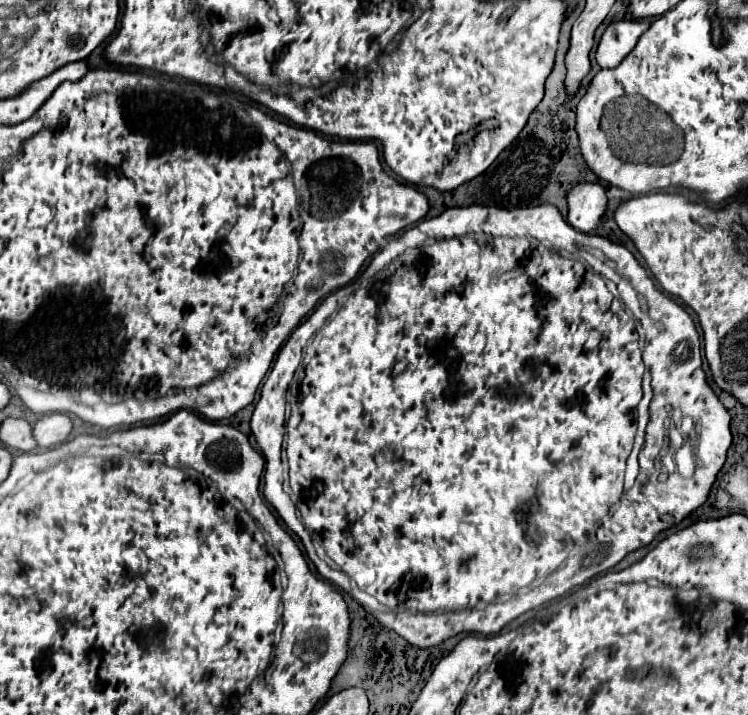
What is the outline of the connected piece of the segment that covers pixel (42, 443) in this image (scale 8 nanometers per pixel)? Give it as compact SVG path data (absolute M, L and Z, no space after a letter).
M62 413L44 415L32 427L32 435L34 435L38 447L42 447L42 449L64 443L68 439L70 431L72 431L72 421Z

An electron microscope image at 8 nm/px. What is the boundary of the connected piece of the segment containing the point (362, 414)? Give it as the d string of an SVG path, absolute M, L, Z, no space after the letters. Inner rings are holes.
M472 205L472 207L452 207L452 209L446 209L444 213L440 213L438 217L420 221L418 225L406 229L398 241L400 241L402 247L406 247L406 249L400 249L398 255L394 255L394 259L390 259L390 263L388 263L384 269L380 269L378 273L374 273L372 279L364 279L364 277L356 279L356 281L350 285L350 293L348 293L348 295L346 295L346 287L344 287L344 289L332 293L332 295L338 295L338 297L326 297L326 299L322 301L322 305L308 317L308 321L302 323L300 327L296 327L296 331L288 337L288 341L282 345L282 349L280 349L280 353L278 353L278 357L276 357L276 361L274 361L270 373L268 373L268 379L264 379L264 385L262 385L262 391L260 391L260 399L258 399L256 407L254 407L254 415L252 415L250 427L252 427L252 433L254 433L254 437L256 437L256 443L258 443L260 451L262 451L262 455L264 455L264 459L266 459L263 496L272 503L272 507L274 507L274 509L278 511L278 515L286 521L286 525L288 525L288 527L302 539L302 543L304 543L305 551L307 553L306 555L311 559L312 563L316 565L318 573L320 573L324 579L328 579L328 581L332 581L334 585L338 585L340 590L348 593L366 612L374 615L374 617L378 619L378 622L382 623L386 629L396 631L396 633L398 633L400 637L404 637L410 645L420 647L420 649L426 649L426 647L440 645L440 643L444 643L446 639L450 639L450 637L454 637L454 635L458 635L458 633L482 633L482 635L494 635L494 633L498 633L504 625L508 625L512 619L516 619L518 615L522 615L534 608L539 608L542 605L549 603L554 598L562 597L562 595L571 592L574 588L589 582L590 579L596 577L598 573L602 573L602 571L614 567L616 563L620 563L630 551L636 551L636 549L646 547L648 543L652 543L652 539L654 539L660 531L674 527L674 525L680 523L688 513L692 513L694 509L698 509L698 507L706 501L708 491L710 491L710 487L712 487L712 483L714 483L718 471L722 469L722 465L724 465L724 461L726 461L726 451L728 451L728 447L730 447L730 443L732 443L732 435L730 435L730 415L728 415L728 411L724 409L724 405L720 403L720 399L716 397L716 393L714 393L714 391L710 389L710 385L706 383L706 375L704 375L704 371L702 371L702 357L700 357L698 331L696 331L696 325L694 325L692 317L690 317L678 303L674 303L670 297L666 297L664 293L660 293L660 291L656 289L654 281L646 275L646 271L640 267L640 263L634 259L634 255L632 255L622 243L614 242L597 234L590 235L588 233L576 231L574 227L570 227L570 225L562 219L562 215L558 213L558 209L552 207L552 205L536 205L536 207L526 207L526 209L514 209L514 211L506 211L506 209L500 209L500 207L480 207L480 205ZM642 387L644 387L644 397L642 397ZM672 407L680 407L680 409L682 409L686 415L690 415L690 417L694 419L694 423L698 425L696 473L692 475L692 479L684 479L684 477L680 477L680 475L674 473L674 475L668 475L666 481L658 481L656 475L654 475L654 457L652 457L652 451L646 451L646 449L642 451L642 447L644 447L644 435L646 435L648 417L650 417L650 427L648 427L648 429L652 429L652 433L654 433L654 409L672 409ZM544 483L564 483L564 489L562 489L562 491L556 489L556 491L552 491L552 495L550 495L550 489L546 489ZM286 484L292 489L291 493L284 489Z

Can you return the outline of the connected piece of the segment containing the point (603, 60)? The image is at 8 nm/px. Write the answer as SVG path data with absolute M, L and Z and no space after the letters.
M616 21L606 27L598 49L596 49L596 61L602 69L612 69L618 67L624 57L636 47L640 35L648 29L650 25L644 21Z

